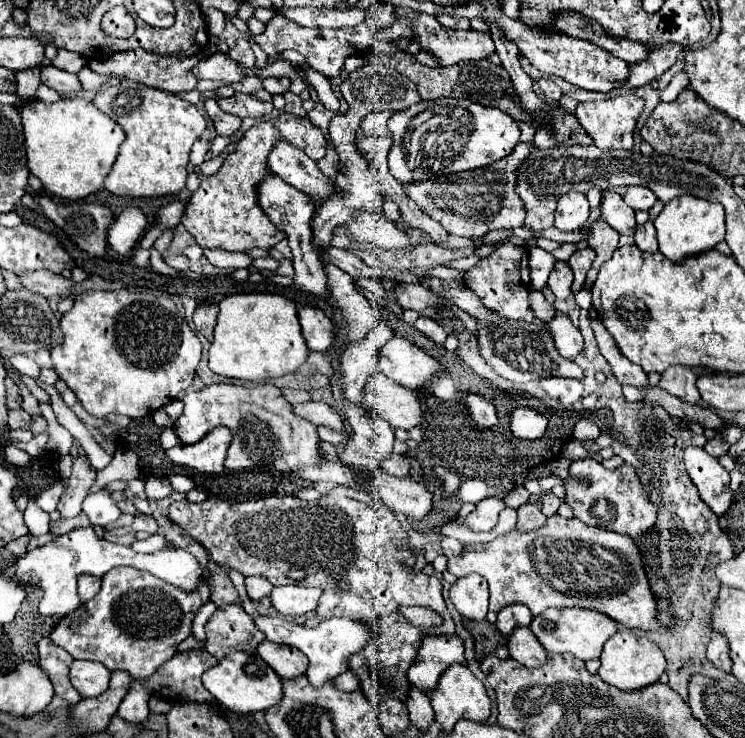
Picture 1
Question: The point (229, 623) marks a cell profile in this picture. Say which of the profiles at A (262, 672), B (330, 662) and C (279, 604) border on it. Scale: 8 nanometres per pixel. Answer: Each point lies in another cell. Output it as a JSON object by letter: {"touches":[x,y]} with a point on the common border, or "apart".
{"A":{"touches":[236,651]},"B":{"touches":[258,628]},"C":"apart"}

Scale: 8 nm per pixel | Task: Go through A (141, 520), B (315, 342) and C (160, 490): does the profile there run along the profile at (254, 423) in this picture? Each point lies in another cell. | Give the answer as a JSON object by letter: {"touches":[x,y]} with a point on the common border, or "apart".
{"A":"apart","B":"apart","C":"apart"}

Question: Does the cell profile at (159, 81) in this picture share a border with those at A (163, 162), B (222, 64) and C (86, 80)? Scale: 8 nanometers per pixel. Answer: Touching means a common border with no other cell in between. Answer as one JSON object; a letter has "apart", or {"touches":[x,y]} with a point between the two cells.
{"A":{"touches":[148,85]},"B":{"touches":[194,68]},"C":{"touches":[99,73]}}

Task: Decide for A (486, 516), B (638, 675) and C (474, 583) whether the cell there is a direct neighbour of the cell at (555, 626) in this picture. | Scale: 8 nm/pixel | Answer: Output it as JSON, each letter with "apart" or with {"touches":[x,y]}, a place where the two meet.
{"A":"apart","B":{"touches":[604,644]},"C":"apart"}

